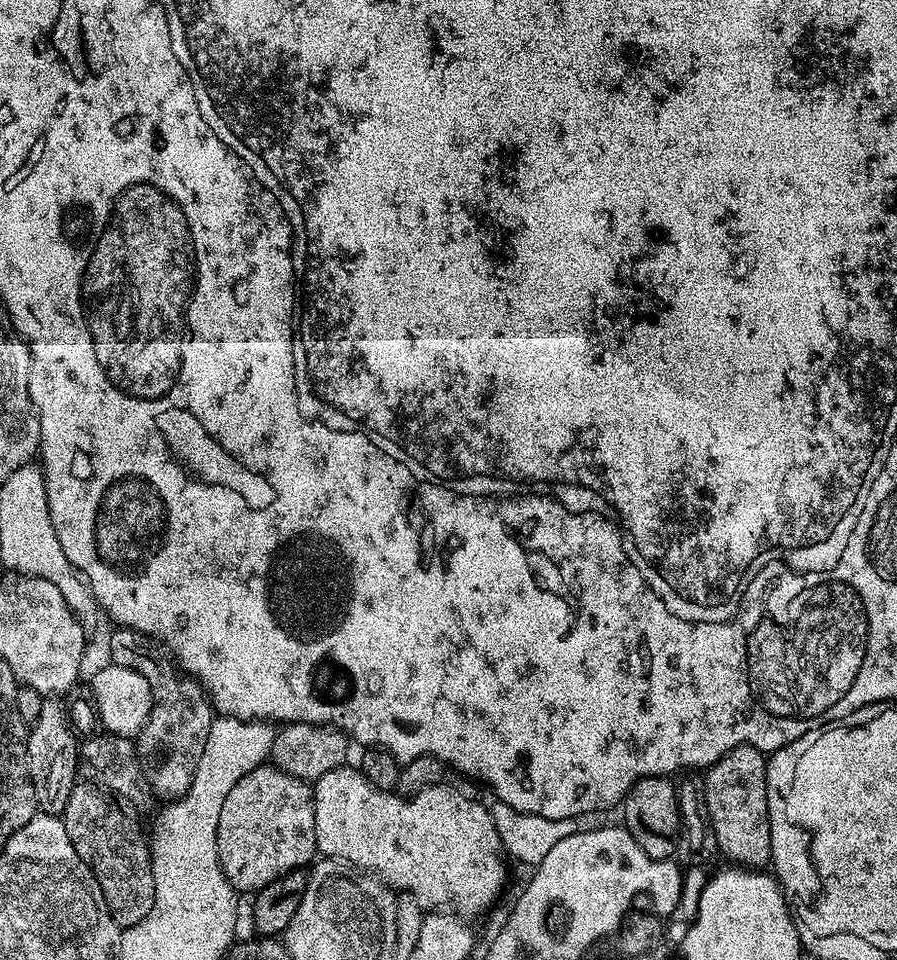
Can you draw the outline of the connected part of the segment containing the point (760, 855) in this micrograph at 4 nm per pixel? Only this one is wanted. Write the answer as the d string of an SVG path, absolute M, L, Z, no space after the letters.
M740 744L703 773L707 823L712 826L719 855L725 856L733 865L749 870L763 869L772 859L766 798L767 769L765 753L748 744Z

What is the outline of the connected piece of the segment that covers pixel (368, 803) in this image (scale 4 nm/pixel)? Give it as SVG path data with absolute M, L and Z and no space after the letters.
M348 767L330 770L330 774L322 774L322 778L315 781L317 849L325 857L375 874L397 893L413 896L425 909L444 910L447 904L453 904L457 908L453 909L460 914L486 911L488 903L508 880L508 868L504 865L506 853L498 838L498 830L494 830L489 805L463 796L448 782L423 788L417 796L405 798L395 791L378 790L359 770Z

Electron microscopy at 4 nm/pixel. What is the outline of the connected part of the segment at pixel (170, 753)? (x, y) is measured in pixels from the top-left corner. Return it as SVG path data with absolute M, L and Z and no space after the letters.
M117 627L116 632L108 636L108 657L107 659L118 666L132 668L146 682L150 682L152 691L152 709L148 715L148 721L139 736L135 737L134 743L136 753L143 767L143 779L147 787L152 787L160 796L164 798L179 798L187 794L190 786L194 782L194 770L198 770L198 758L202 758L202 750L206 746L206 738L210 734L210 726L214 719L214 709L208 695L204 693L204 687L185 674L171 659L159 656L150 643L149 637L142 635L134 628Z

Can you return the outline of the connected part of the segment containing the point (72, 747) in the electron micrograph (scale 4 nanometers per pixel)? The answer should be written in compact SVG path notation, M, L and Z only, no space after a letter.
M56 698L45 699L41 713L28 730L28 769L34 786L36 807L43 815L60 816L78 783L76 763L81 763L81 745L69 719L68 709Z

